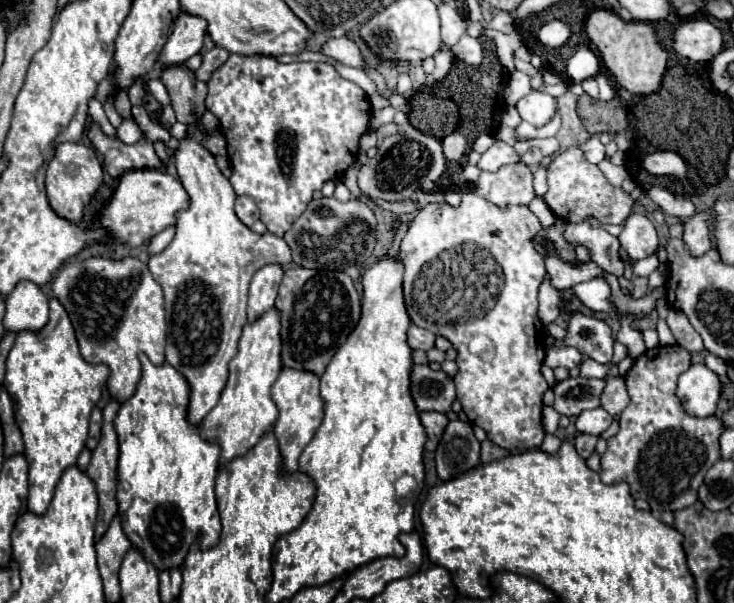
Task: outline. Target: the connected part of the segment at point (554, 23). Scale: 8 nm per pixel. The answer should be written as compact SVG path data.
M551 20L551 22L545 22L539 32L537 32L537 38L543 46L547 48L559 48L559 46L565 46L567 40L569 40L569 26L561 20Z

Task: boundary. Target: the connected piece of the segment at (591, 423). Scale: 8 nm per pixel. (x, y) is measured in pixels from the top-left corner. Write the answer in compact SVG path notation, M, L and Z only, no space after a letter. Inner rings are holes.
M593 408L593 410L583 410L577 416L577 430L583 434L593 434L599 436L605 432L613 422L613 416L607 414L603 408Z

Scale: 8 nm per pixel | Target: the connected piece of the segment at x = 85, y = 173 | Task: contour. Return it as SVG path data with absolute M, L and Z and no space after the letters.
M61 144L55 158L47 166L47 198L53 212L77 226L83 226L83 210L103 184L103 166L99 164L93 148L85 144Z

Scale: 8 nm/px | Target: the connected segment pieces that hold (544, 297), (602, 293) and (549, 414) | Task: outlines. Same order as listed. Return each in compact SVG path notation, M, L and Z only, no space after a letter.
M547 276L547 280L539 288L539 318L541 318L541 322L549 324L555 320L555 316L559 316L559 312L561 312L561 300L559 298L561 298L559 290L555 290L549 284L549 276Z
M593 278L589 282L581 282L571 286L573 296L587 306L589 310L597 310L597 312L607 312L613 314L613 302L611 302L611 292L609 286L601 280L601 278Z
M553 406L543 407L543 427L546 433L554 434L558 429L560 414L553 408Z

